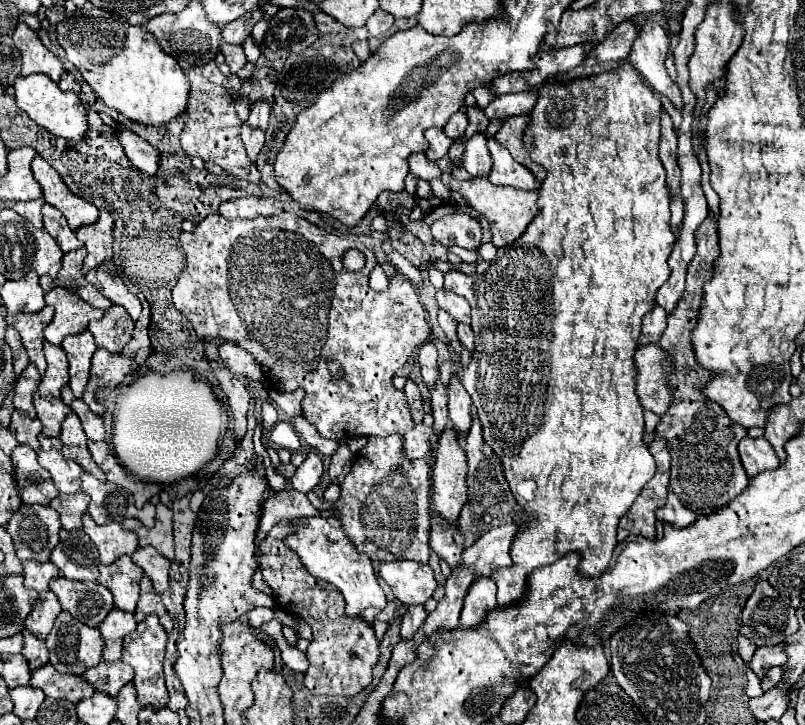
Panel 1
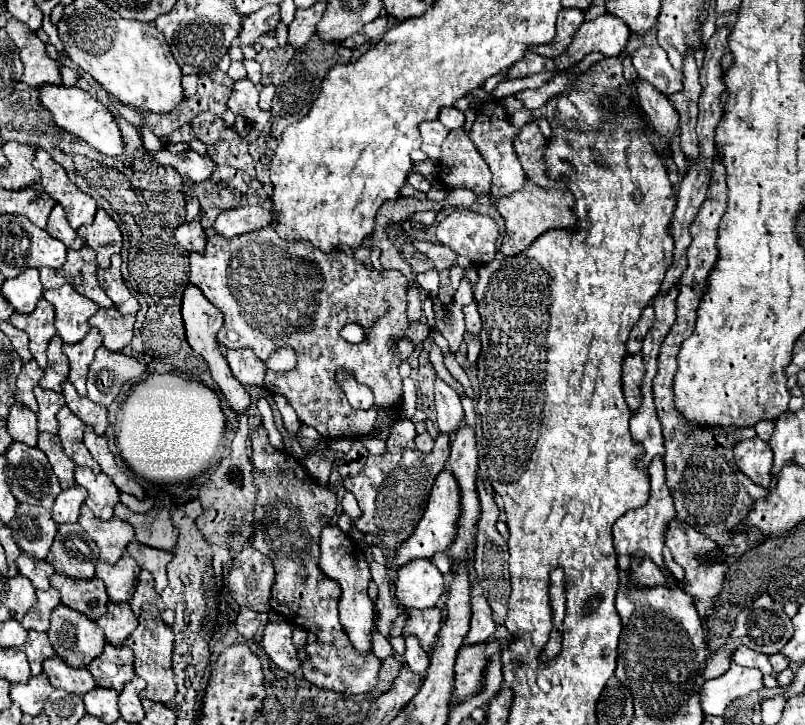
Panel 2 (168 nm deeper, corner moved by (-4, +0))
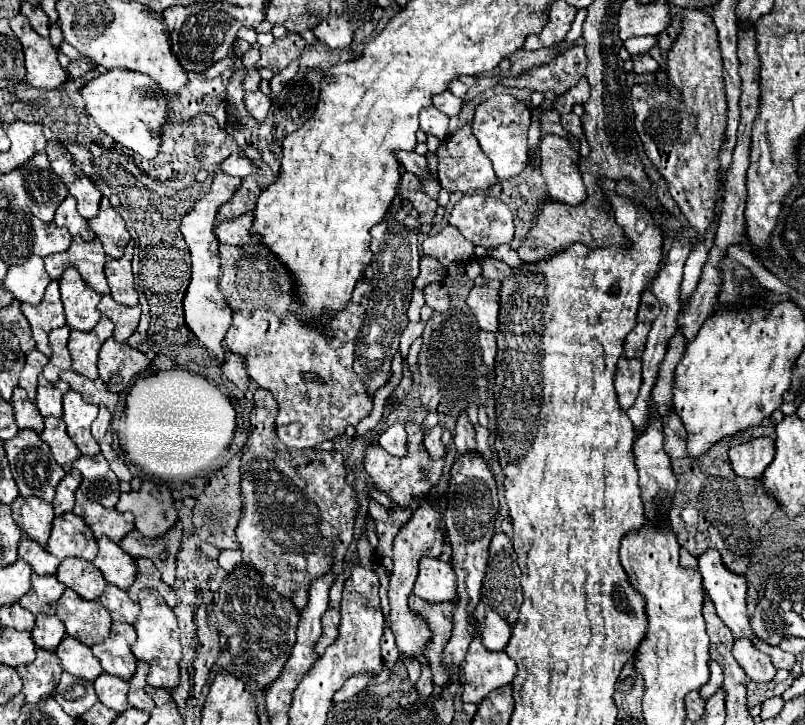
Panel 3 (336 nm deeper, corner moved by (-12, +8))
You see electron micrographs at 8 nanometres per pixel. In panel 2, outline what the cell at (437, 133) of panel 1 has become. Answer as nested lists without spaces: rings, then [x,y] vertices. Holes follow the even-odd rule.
[[[438,120],[422,122],[422,124],[418,124],[418,130],[420,130],[420,136],[422,136],[424,144],[440,146],[444,142],[444,138],[448,136],[448,128],[444,128]]]

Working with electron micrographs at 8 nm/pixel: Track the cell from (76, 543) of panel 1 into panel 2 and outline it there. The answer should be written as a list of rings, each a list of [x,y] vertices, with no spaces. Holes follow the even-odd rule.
[[[60,524],[54,544],[46,556],[46,562],[54,566],[58,574],[72,578],[92,578],[94,564],[98,560],[96,544],[80,528],[80,524]]]

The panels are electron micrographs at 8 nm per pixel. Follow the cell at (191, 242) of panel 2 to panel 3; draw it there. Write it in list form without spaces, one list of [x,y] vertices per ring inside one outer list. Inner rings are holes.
[[[218,172],[212,180],[210,192],[194,204],[194,208],[182,218],[180,232],[188,244],[190,256],[192,256],[192,280],[186,290],[186,326],[196,334],[196,338],[214,354],[218,366],[224,366],[226,350],[224,350],[224,336],[228,332],[228,326],[232,322],[232,310],[228,308],[224,296],[218,290],[218,278],[220,278],[220,258],[218,258],[218,240],[214,236],[214,218],[218,212],[218,206],[228,202],[238,188],[240,180]]]

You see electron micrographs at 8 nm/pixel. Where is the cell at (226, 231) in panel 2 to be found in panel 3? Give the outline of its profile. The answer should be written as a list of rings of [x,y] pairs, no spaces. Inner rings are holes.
[[[252,214],[236,216],[236,220],[224,220],[222,224],[216,226],[214,234],[222,244],[234,244],[234,246],[246,246],[246,244],[256,244],[260,236],[252,236]]]

